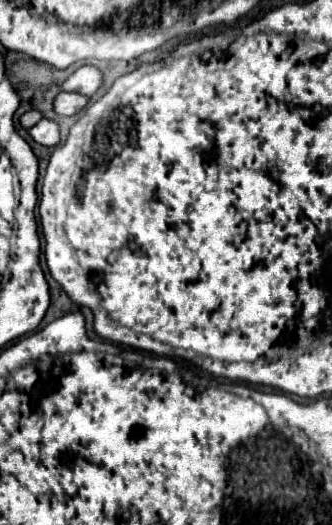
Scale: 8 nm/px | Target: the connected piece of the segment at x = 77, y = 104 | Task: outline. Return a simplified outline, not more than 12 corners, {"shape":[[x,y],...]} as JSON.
{"shape":[[59,92],[53,110],[59,116],[73,116],[89,102],[87,96]]}

